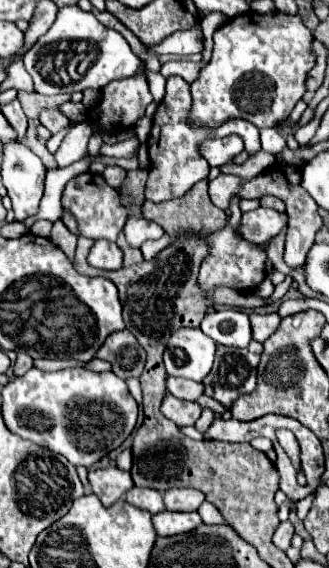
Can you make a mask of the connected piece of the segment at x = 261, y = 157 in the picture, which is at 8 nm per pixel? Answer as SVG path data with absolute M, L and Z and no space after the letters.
M260 150L258 154L250 156L242 166L228 162L228 164L224 164L220 170L222 170L224 174L236 174L236 176L240 176L242 180L252 180L254 176L258 176L264 168L268 168L268 166L272 166L272 164L274 164L274 156L270 156L268 152Z

